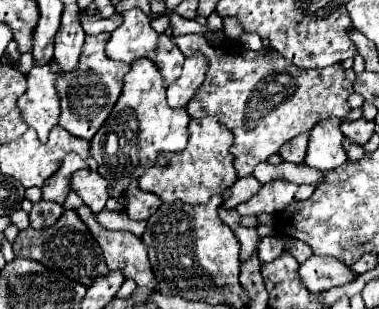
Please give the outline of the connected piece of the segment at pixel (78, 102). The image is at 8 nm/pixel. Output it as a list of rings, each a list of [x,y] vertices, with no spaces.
[[[109,33],[87,35],[81,61],[77,63],[77,69],[69,73],[61,73],[61,67],[55,61],[49,63],[53,73],[57,73],[57,91],[61,97],[59,125],[71,135],[87,139],[87,141],[93,139],[97,129],[105,123],[105,119],[113,111],[113,105],[117,103],[117,97],[121,95],[121,89],[123,89],[123,77],[131,69],[131,65],[123,61],[111,61],[105,55],[107,41],[109,41]]]

